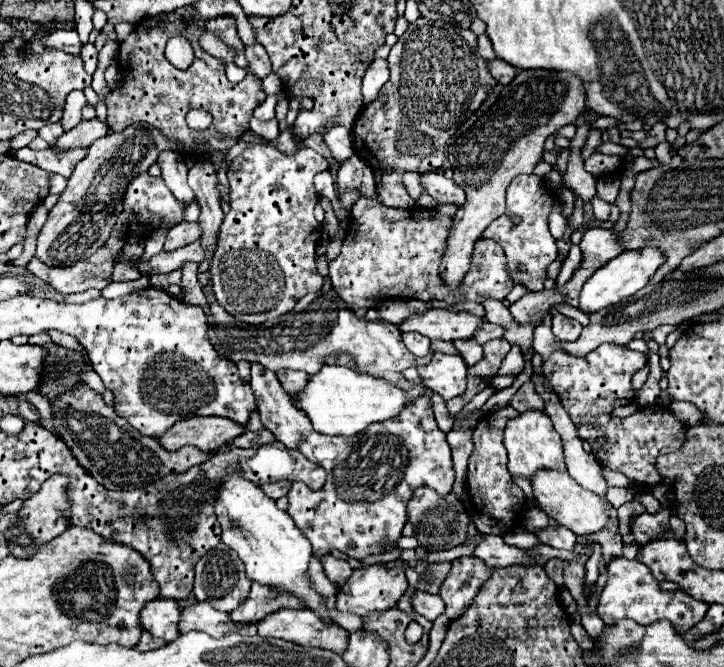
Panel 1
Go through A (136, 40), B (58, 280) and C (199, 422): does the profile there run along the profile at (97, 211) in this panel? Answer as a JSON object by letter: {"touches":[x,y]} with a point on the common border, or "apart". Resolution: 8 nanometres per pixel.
{"A":{"touches":[155,127]},"B":{"touches":[78,261]},"C":"apart"}

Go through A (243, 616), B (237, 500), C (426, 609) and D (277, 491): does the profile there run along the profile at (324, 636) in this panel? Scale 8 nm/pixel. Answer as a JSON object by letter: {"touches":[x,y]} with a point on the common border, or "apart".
{"A":{"touches":[277,611]},"B":{"touches":[318,615]},"C":"apart","D":"apart"}

